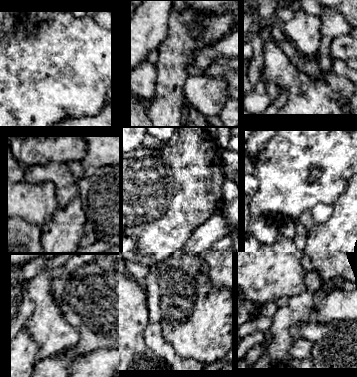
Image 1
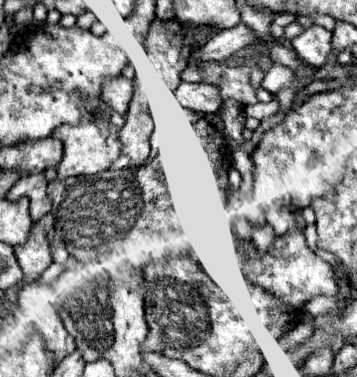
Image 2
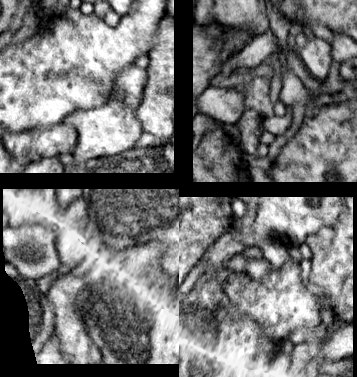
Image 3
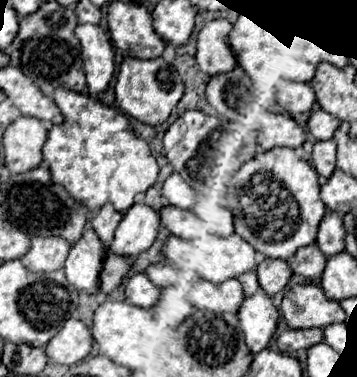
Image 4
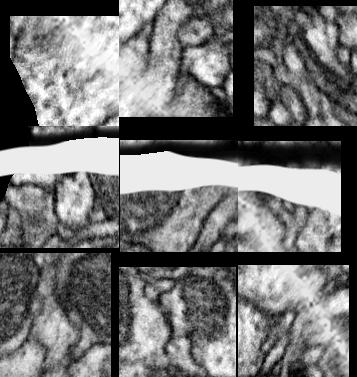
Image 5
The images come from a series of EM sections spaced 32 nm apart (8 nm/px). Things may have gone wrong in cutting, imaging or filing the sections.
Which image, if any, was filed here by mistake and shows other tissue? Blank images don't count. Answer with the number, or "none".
4

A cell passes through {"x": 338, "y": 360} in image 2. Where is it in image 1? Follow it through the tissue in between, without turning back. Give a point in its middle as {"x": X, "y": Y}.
{"x": 300, "y": 350}

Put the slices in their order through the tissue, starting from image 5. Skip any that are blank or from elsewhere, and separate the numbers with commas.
5, 1, 3, 2

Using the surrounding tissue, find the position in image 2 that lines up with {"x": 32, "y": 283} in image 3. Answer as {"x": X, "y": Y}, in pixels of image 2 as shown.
{"x": 0, "y": 292}

